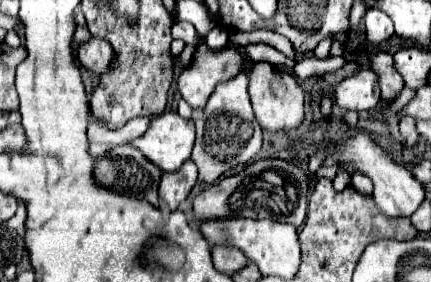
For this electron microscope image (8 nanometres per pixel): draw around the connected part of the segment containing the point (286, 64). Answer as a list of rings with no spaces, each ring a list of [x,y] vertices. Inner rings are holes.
[[[249,44],[249,46],[245,46],[245,54],[247,54],[247,58],[253,60],[253,62],[267,60],[267,62],[271,62],[271,64],[275,64],[275,66],[285,68],[287,72],[293,72],[293,60],[287,58],[287,56],[283,56],[279,50],[275,50],[275,48],[269,46],[269,44]]]

